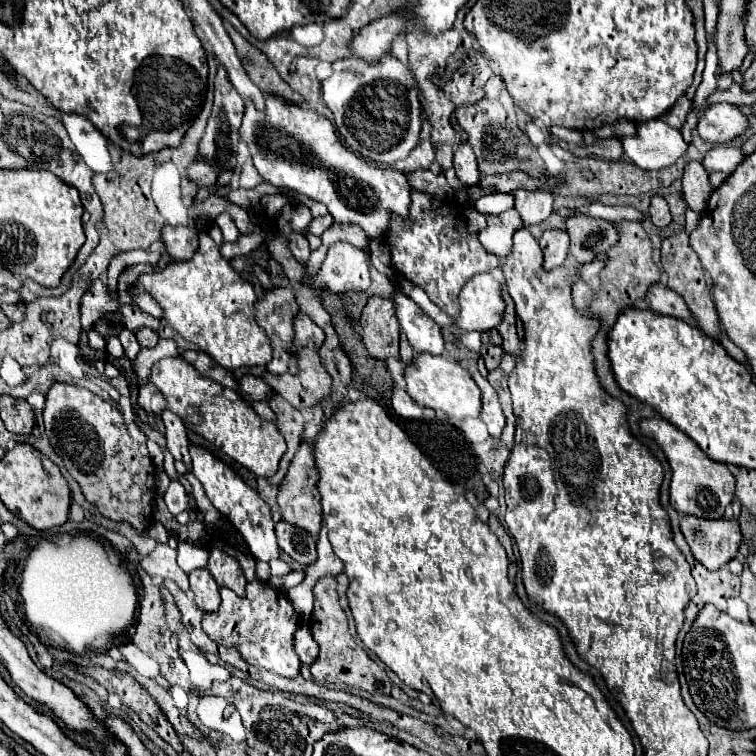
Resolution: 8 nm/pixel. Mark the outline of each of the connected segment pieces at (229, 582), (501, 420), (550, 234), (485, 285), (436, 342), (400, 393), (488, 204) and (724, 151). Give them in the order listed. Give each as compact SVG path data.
M211 548L207 570L211 572L211 576L215 578L215 582L219 586L225 586L225 588L233 590L235 594L243 596L247 580L245 580L245 574L243 574L241 566L237 564L237 560L233 560L231 556L227 556L219 548Z
M469 364L467 370L469 370L471 378L475 380L475 384L479 386L481 396L483 396L483 408L481 408L479 418L487 424L489 434L491 434L493 438L499 438L499 434L501 434L501 430L503 430L503 426L505 426L505 416L503 416L503 412L501 412L501 406L499 406L499 400L497 400L497 392L495 392L495 388L487 382L487 378L483 378L483 376L479 374L479 370L477 370L475 364Z
M547 230L539 238L539 246L543 248L543 268L553 270L563 266L569 252L569 236L563 230Z
M490 273L473 276L459 294L461 314L455 318L457 330L485 332L501 324L505 314L503 290L497 290L497 280Z
M395 290L391 294L391 300L395 304L395 316L401 324L401 330L409 338L415 352L443 354L443 336L441 336L441 328L435 324L435 320L429 314L425 314L401 290Z
M395 386L395 388L393 388L393 398L391 398L391 404L393 404L393 410L395 410L399 416L409 418L409 420L435 417L433 409L423 408L423 406L419 406L417 402L413 402L413 400L409 398L409 394L407 394L403 388L399 388L399 386Z
M489 194L489 196L481 196L477 202L475 202L475 208L483 214L501 214L505 210L511 210L515 204L515 198L513 194Z
M715 146L715 148L711 148L707 152L703 164L705 164L707 172L719 170L719 172L729 176L741 164L743 158L745 158L745 154L739 148L733 148L733 146Z

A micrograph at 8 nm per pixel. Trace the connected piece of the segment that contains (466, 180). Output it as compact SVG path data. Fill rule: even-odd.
M465 144L465 146L459 146L455 150L455 156L453 156L453 168L457 172L457 178L461 180L461 184L465 188L473 188L475 184L479 184L479 170L477 170L477 162L475 162L475 154L471 152L471 148Z

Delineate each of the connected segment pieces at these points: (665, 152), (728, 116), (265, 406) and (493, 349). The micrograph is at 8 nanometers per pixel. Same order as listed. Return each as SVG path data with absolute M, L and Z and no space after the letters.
M663 120L637 122L637 134L621 140L623 156L643 170L661 170L671 166L687 150L681 132L667 126Z
M713 104L697 122L697 132L705 142L727 144L747 130L747 118L731 104Z
M253 402L252 407L262 419L269 421L276 420L275 413L273 412L273 410L271 410L268 402Z
M483 346L481 348L481 356L485 358L485 364L487 364L487 370L495 370L501 362L501 356L503 356L503 350L501 346Z

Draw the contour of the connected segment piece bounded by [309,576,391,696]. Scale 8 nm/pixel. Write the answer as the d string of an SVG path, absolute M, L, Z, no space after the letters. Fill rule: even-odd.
M327 576L321 578L315 586L315 610L309 620L311 634L319 644L319 656L311 664L311 676L319 684L337 684L337 686L351 686L361 688L373 696L389 696L391 680L383 668L379 668L367 652L357 646L353 636L347 630L347 618L339 606L339 596L335 592L335 578Z

